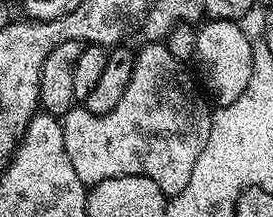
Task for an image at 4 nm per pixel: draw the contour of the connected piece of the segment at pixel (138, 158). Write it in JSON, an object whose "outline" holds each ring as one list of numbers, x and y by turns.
{"outline":[[147,42,143,47,138,47,133,76,129,76,125,96,121,96,113,112,94,114,85,108,72,108,69,113,62,115,65,152,69,152,69,161,77,176,81,176,84,186,90,188,101,180,117,176,145,176,168,196,180,194,187,187,189,176,193,176,193,167,197,164,197,156,201,156,201,148,205,148,205,140,209,140,213,110,201,93,192,71,190,74,186,68,163,42]]}

